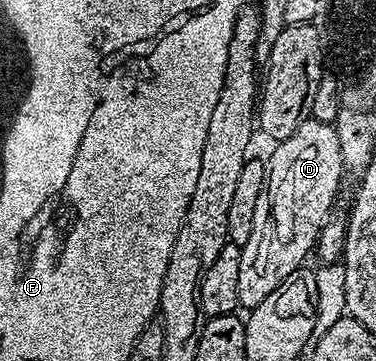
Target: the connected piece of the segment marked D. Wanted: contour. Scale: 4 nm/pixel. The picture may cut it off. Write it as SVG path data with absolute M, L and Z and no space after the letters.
M312 120L299 123L294 133L277 142L268 156L265 185L256 203L252 235L241 245L236 295L243 310L249 311L264 303L292 271L303 268L305 261L302 260L315 252L322 226L331 216L330 208L344 174L340 139L329 120Z

